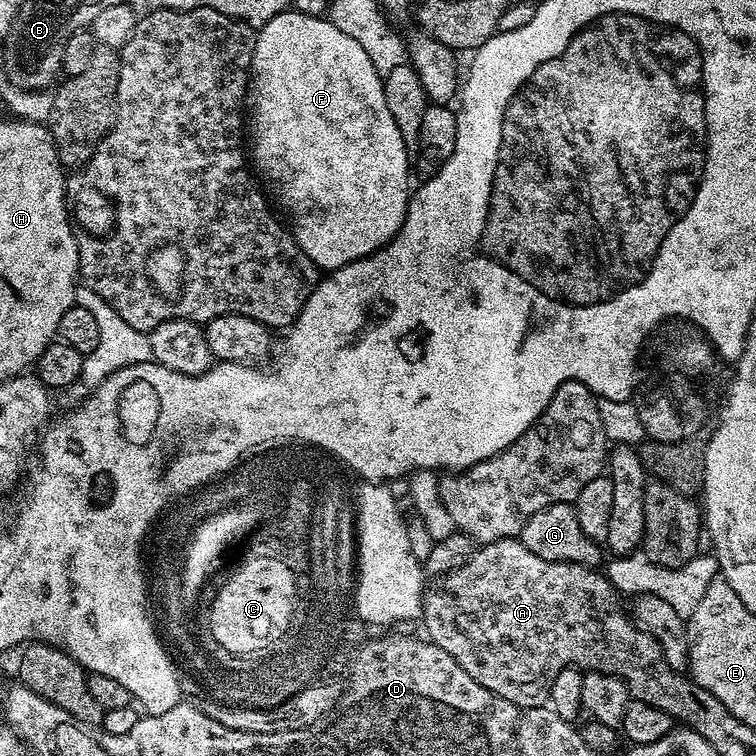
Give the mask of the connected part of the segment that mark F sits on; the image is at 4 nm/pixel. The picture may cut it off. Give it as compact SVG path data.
M285 10L276 17L270 18L256 32L256 45L252 51L252 67L250 69L250 107L246 112L246 132L252 135L250 140L250 156L260 167L260 172L268 180L276 183L276 192L280 195L280 204L288 215L287 227L296 239L296 244L316 263L317 269L331 270L341 268L350 262L369 256L388 243L400 224L404 221L404 213L408 211L410 187L408 188L408 172L410 176L410 150L402 142L402 134L398 126L394 126L394 118L390 118L390 109L386 106L384 81L382 73L370 62L370 54L358 46L348 34L344 34L338 26L324 16L307 16L295 10Z

